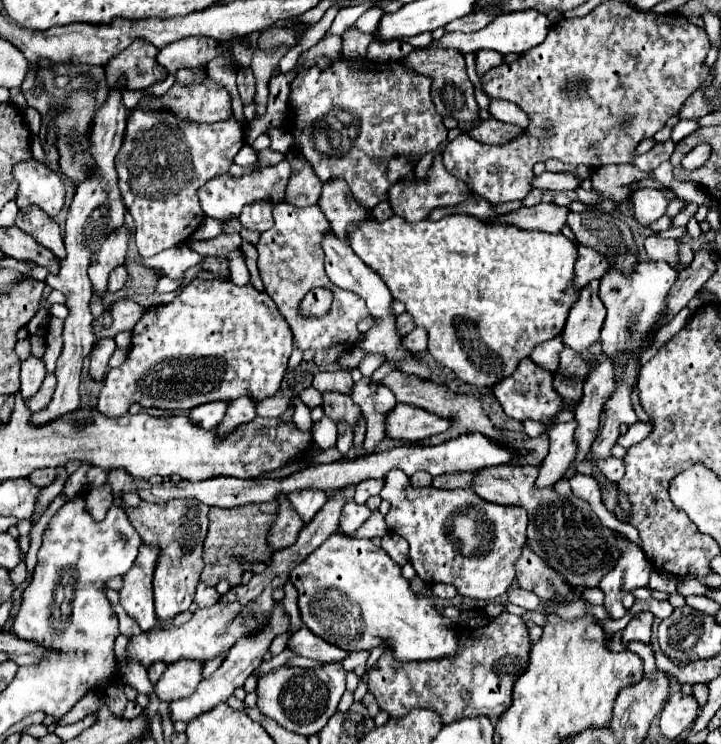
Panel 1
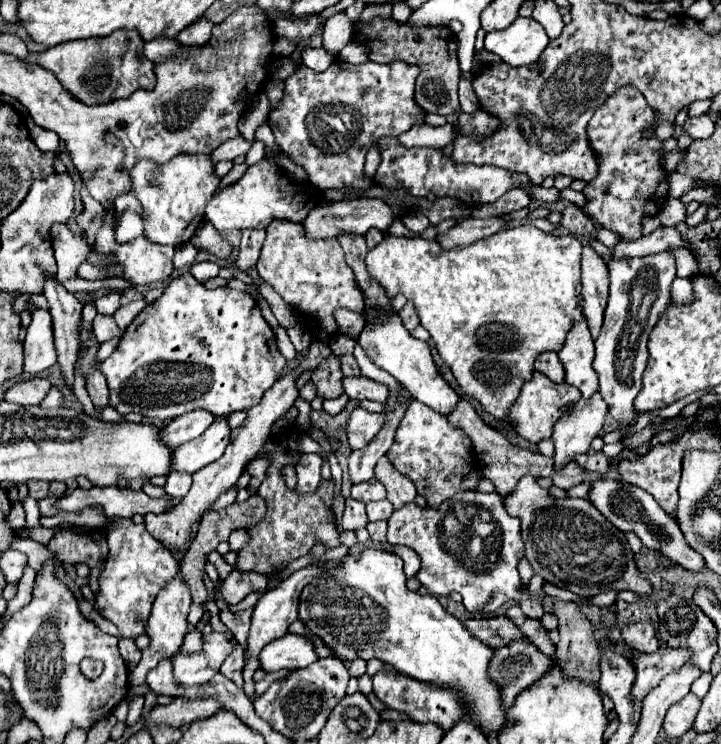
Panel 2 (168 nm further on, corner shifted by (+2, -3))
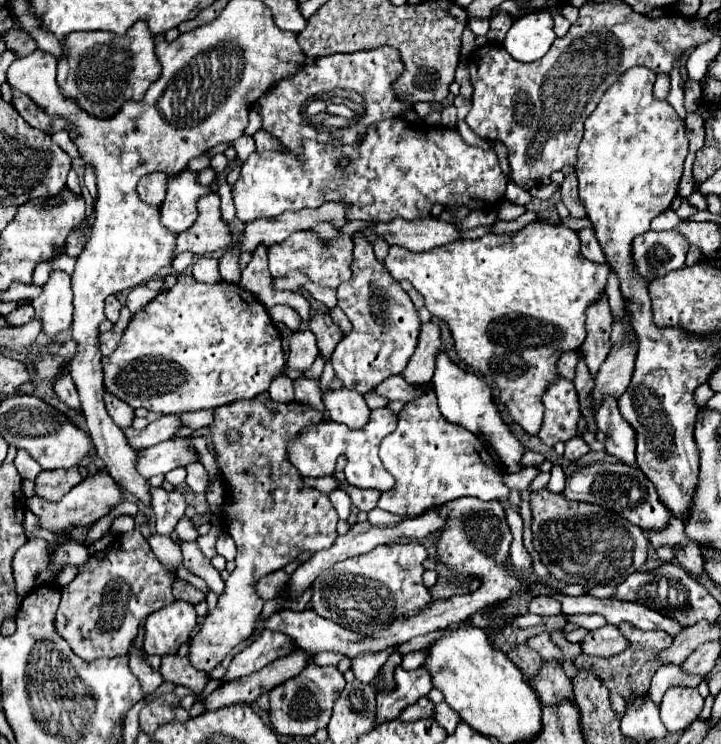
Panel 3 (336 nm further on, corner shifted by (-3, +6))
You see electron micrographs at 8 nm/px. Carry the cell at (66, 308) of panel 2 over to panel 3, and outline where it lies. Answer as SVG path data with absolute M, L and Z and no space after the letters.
M61 373L57 377L57 383L53 385L57 397L61 399L61 403L65 403L67 407L71 407L73 411L81 411L81 403L79 403L79 395L77 395L77 389L71 381L71 375L69 373Z

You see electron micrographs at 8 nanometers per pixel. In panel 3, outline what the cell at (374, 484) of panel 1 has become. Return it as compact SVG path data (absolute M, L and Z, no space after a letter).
M387 407L373 409L367 427L361 427L361 429L349 429L333 421L321 421L313 427L305 427L305 431L299 431L299 435L289 441L287 459L303 477L323 477L323 475L333 475L335 461L341 455L345 455L347 464L344 473L349 485L387 491L393 487L393 475L389 475L389 471L383 467L377 453L379 453L379 443L383 441L383 437L387 437L395 427L397 427L397 415L391 413Z

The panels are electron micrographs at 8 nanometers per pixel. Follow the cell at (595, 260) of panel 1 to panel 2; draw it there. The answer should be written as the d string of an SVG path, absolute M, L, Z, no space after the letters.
M660 226L650 236L642 236L632 242L618 242L612 248L612 260L620 258L634 258L634 256L648 256L656 252L664 252L672 246L684 246L682 238L676 228L664 228Z

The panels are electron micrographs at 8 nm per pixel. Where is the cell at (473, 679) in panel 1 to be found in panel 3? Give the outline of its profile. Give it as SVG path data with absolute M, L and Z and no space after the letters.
M553 661L541 667L539 675L531 681L531 687L539 695L541 703L549 707L561 703L563 699L573 699L573 685L569 683L569 677L565 675L563 667Z

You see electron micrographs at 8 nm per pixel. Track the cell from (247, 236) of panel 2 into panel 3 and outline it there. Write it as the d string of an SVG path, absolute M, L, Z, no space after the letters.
M257 247L253 251L251 263L241 271L239 285L245 287L249 293L257 295L257 299L261 299L261 303L265 303L265 307L283 303L283 305L293 307L301 315L303 321L309 321L309 301L303 295L273 289L273 277L267 267L267 249L265 247Z

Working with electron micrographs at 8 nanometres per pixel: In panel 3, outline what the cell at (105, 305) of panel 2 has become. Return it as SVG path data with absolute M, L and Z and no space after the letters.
M111 295L111 297L105 299L105 317L107 317L111 323L115 323L115 321L119 319L119 309L121 309L121 303L117 301L115 295Z

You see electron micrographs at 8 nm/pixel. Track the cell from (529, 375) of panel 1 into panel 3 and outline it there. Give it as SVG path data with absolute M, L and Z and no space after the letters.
M559 379L551 383L543 395L545 405L545 419L539 431L539 439L553 447L555 443L567 443L569 439L577 437L577 423L581 419L577 391L571 381Z

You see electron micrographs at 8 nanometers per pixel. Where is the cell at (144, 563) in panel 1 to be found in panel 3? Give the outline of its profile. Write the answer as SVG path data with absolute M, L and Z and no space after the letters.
M137 515L135 523L137 527L131 533L121 533L109 543L105 557L89 557L89 563L79 567L77 577L61 589L55 631L85 661L127 655L141 621L175 601L171 595L171 575L157 563L157 557L139 531L139 523L147 523L145 515Z

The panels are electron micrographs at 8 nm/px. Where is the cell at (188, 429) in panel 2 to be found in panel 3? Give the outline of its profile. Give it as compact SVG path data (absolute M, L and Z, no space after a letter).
M163 415L157 421L149 423L143 431L135 431L133 427L129 427L125 431L125 439L127 439L129 447L135 447L135 451L137 451L141 447L145 449L145 447L151 447L151 445L171 439L175 435L175 431L179 431L181 427L183 425L177 415Z

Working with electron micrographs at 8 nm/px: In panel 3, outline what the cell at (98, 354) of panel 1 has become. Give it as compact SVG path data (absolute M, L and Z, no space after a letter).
M105 393L105 409L107 409L109 417L111 417L121 429L131 427L133 419L135 419L135 411L133 411L125 401L113 397L111 393L109 393L109 395Z

